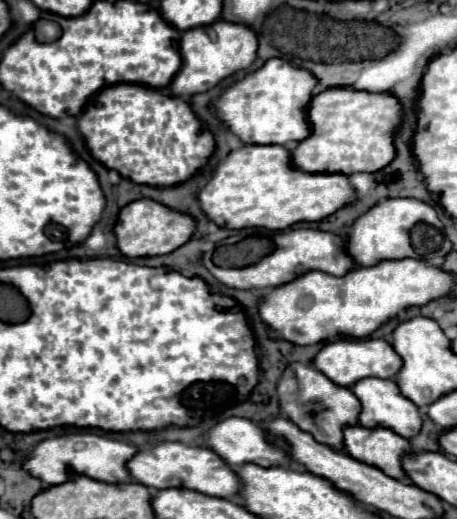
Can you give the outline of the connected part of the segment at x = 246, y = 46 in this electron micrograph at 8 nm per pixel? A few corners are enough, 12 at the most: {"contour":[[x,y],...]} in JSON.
{"contour":[[219,19],[181,37],[177,97],[213,89],[257,57],[247,25]]}

